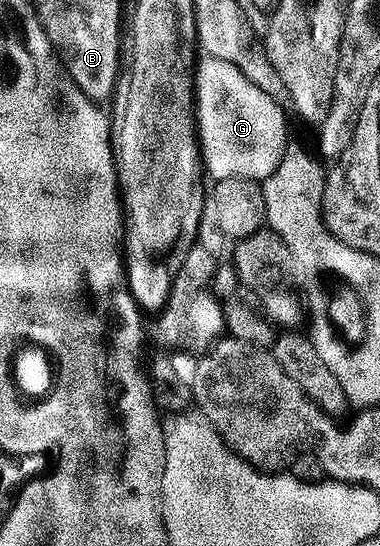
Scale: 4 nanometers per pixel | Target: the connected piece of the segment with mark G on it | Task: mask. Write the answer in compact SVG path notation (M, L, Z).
M202 57L195 74L195 130L199 135L199 154L203 166L209 169L210 179L218 178L251 178L266 180L276 170L283 158L287 145L285 138L286 111L267 96L235 64L218 58Z

